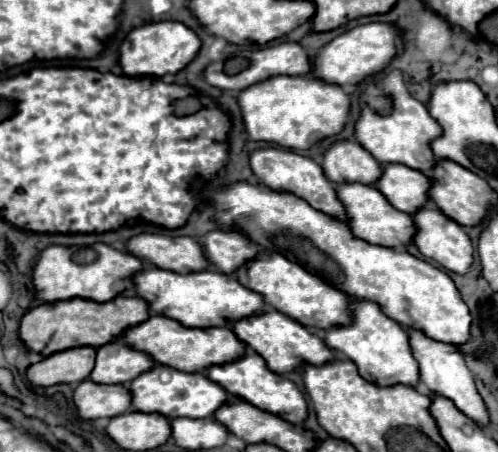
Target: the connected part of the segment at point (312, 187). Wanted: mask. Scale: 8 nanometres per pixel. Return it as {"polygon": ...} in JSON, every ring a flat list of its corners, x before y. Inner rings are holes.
{"polygon":[[269,147,269,149,257,149,249,155,249,165,253,169,253,173,261,179,261,183,265,183,267,187,275,189,275,191,287,191,293,193,295,197,305,199,313,209,323,211,335,219,345,219,345,209,341,205,341,201,335,197,335,189,333,183,327,181,327,177,323,175,319,163,315,163,309,157,297,155,293,151,287,149,277,149,277,147]]}

